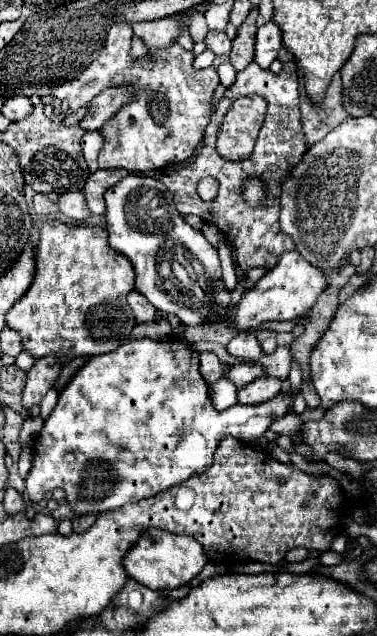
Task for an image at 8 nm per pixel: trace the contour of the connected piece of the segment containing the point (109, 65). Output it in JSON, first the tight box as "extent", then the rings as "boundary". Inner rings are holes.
{"extent":[52,24,220,172],"boundary":[[[112,24],[98,58],[76,78],[54,88],[52,96],[67,102],[69,108],[76,111],[88,105],[98,92],[106,90],[108,86],[136,84],[134,100],[128,106],[120,108],[118,114],[102,126],[106,142],[98,156],[98,164],[106,170],[126,168],[128,172],[148,172],[166,168],[192,156],[194,148],[204,138],[206,124],[210,122],[208,104],[220,80],[214,68],[194,70],[194,54],[182,50],[182,46],[178,44],[164,52],[158,52],[154,60],[132,60],[128,56],[130,38],[130,24]]]}

